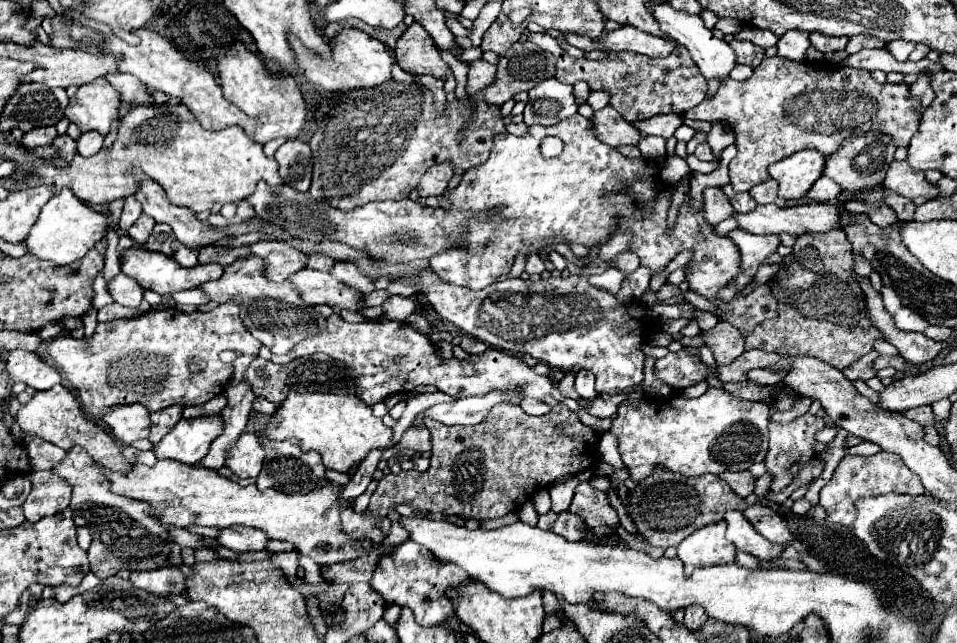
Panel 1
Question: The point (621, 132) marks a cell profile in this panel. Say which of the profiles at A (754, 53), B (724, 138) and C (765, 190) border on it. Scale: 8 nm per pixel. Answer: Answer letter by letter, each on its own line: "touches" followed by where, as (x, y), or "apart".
A: apart
B: apart
C: apart

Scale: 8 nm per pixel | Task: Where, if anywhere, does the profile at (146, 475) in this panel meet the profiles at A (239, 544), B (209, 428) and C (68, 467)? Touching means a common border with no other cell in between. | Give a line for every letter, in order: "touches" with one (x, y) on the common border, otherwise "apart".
A: touches (248, 527)
B: touches (178, 461)
C: touches (131, 498)

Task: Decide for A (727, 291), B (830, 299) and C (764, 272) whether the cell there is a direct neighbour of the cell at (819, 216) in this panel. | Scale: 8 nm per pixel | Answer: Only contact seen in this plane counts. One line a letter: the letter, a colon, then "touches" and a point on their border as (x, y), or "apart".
A: touches (756, 234)
B: touches (817, 231)
C: apart

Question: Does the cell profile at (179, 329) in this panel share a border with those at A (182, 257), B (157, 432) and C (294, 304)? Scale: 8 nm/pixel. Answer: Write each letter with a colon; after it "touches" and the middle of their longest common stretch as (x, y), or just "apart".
A: apart
B: touches (167, 407)
C: touches (243, 319)

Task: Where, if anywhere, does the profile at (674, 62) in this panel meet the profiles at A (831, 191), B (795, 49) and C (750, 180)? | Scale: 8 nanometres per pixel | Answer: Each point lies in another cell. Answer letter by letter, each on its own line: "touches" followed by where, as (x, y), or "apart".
A: apart
B: apart
C: touches (694, 105)

